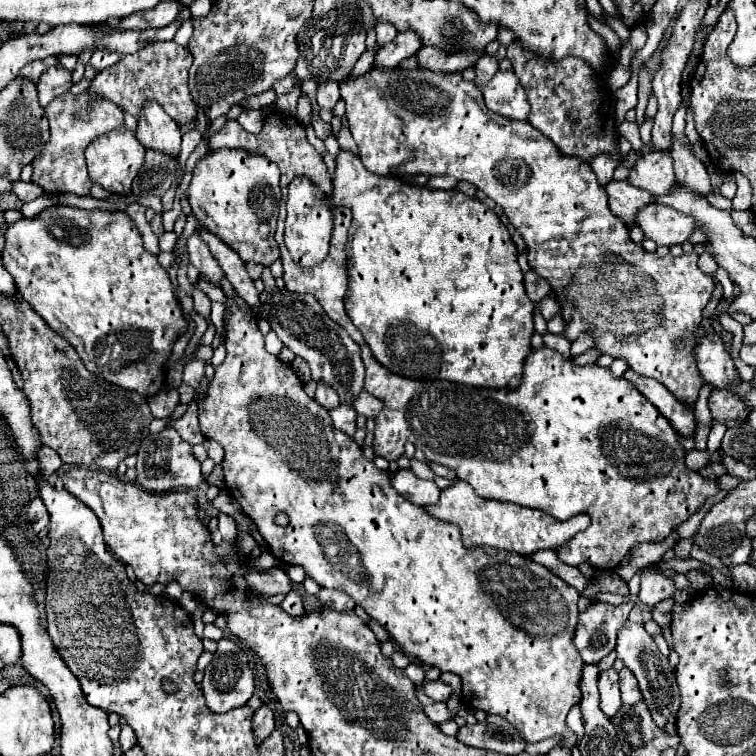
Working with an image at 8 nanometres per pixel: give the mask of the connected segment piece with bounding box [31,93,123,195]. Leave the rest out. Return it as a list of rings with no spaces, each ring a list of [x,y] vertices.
[[[65,93],[57,99],[53,99],[45,113],[49,117],[51,127],[51,139],[45,145],[43,153],[33,159],[33,177],[31,181],[39,185],[45,193],[75,193],[75,195],[89,195],[91,191],[91,179],[87,175],[85,165],[85,147],[101,133],[107,133],[115,127],[123,125],[123,111],[101,97],[83,97],[73,99],[71,93]]]

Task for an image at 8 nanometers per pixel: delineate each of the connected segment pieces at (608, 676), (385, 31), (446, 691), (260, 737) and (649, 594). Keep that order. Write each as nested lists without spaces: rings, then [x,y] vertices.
[[[609,669],[599,675],[599,693],[601,693],[601,711],[609,717],[615,715],[621,707],[621,693],[619,693],[619,677],[615,669]]]
[[[381,21],[381,23],[377,23],[377,45],[379,47],[383,47],[383,45],[387,45],[389,41],[393,41],[393,37],[397,35],[397,29],[389,23],[389,21]]]
[[[441,679],[437,681],[425,681],[423,683],[423,691],[427,697],[435,699],[435,701],[447,701],[451,695],[451,687],[447,683],[443,683]]]
[[[263,705],[253,715],[253,735],[255,735],[255,743],[261,745],[273,733],[273,729],[275,729],[273,711],[271,711],[269,705]]]
[[[645,573],[641,577],[641,593],[639,593],[639,601],[653,607],[659,601],[671,597],[675,593],[675,585],[673,581],[663,575],[663,573]]]

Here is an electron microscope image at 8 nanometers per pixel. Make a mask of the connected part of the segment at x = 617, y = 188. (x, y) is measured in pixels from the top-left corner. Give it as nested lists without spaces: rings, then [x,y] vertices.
[[[611,181],[605,189],[609,195],[609,207],[611,207],[613,215],[623,219],[623,223],[627,223],[627,225],[635,223],[635,215],[643,207],[647,207],[653,199],[651,193],[631,187],[627,181]]]

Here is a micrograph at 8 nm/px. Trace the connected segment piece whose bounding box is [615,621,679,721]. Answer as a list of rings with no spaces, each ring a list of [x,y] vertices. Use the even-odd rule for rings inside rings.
[[[627,621],[619,629],[615,651],[617,651],[617,657],[625,663],[625,667],[631,669],[631,673],[637,677],[641,693],[643,693],[643,701],[651,707],[651,711],[659,711],[667,717],[667,721],[675,721],[675,715],[679,711],[679,689],[675,683],[675,673],[669,669],[667,657],[659,653],[653,637],[645,631],[645,627]]]

